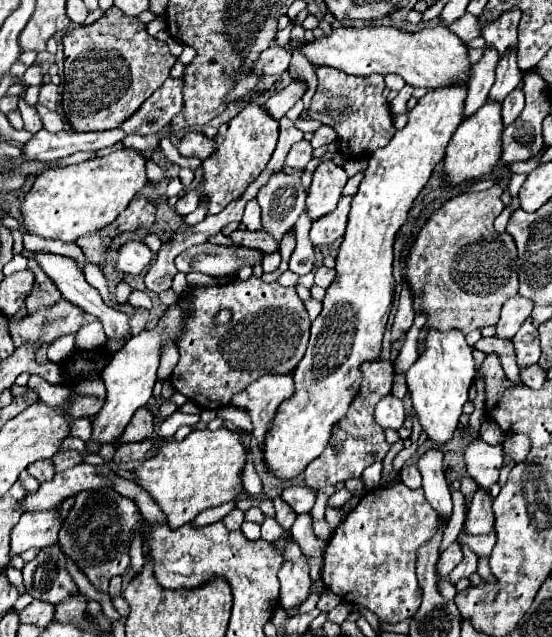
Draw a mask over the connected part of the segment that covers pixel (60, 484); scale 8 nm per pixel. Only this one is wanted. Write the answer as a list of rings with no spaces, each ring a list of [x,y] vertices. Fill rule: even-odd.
[[[81,463],[71,469],[65,469],[63,473],[55,473],[51,481],[39,485],[39,491],[27,493],[21,505],[25,513],[47,511],[57,507],[65,497],[73,497],[81,489],[95,489],[95,487],[107,487],[107,481],[95,473],[93,465]]]

